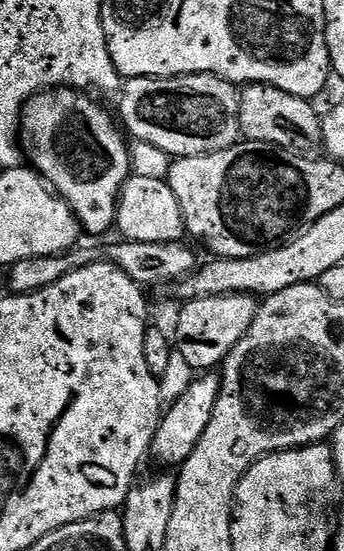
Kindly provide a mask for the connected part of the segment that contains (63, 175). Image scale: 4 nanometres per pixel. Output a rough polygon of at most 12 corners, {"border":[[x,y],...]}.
{"border":[[89,92],[22,106],[25,160],[85,232],[116,225],[127,134]]}

